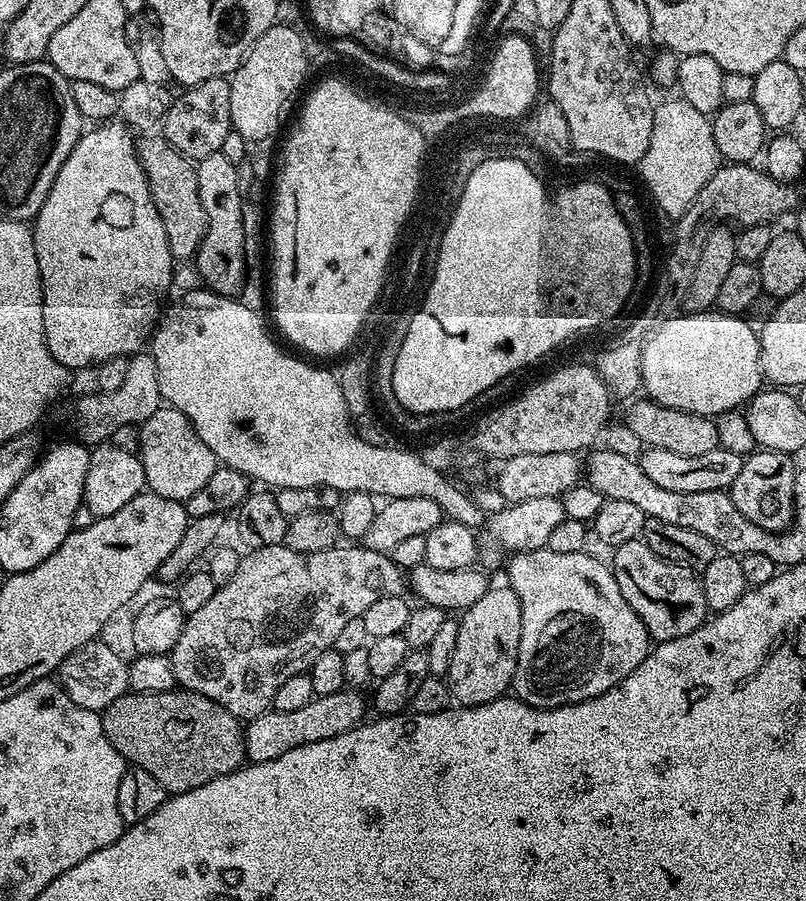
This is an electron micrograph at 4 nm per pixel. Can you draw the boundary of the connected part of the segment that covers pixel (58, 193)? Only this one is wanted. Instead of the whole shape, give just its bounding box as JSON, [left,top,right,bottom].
[32,122,173,370]

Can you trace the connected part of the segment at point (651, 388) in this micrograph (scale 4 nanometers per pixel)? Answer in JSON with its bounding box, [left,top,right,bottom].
[642,310,764,418]

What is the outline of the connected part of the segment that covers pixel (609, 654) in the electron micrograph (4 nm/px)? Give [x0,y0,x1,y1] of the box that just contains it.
[507,546,650,708]

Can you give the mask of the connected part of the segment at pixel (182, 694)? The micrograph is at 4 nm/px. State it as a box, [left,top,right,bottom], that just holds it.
[100,690,245,793]

